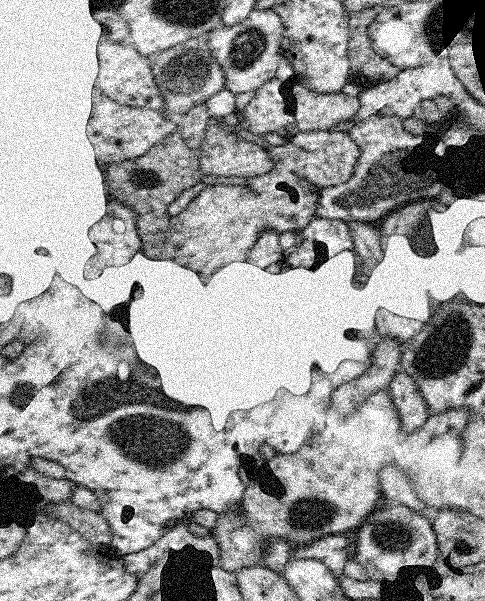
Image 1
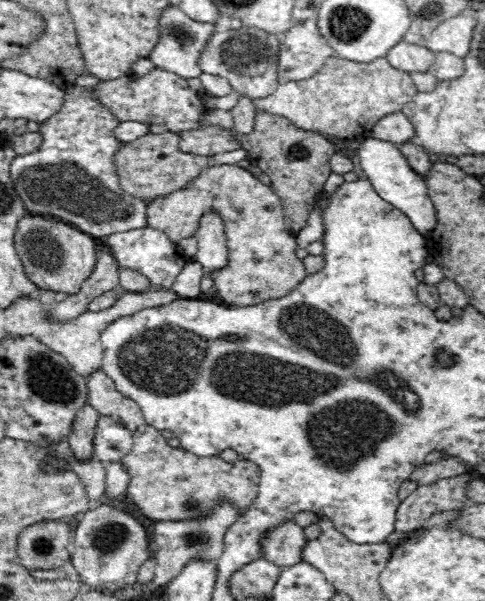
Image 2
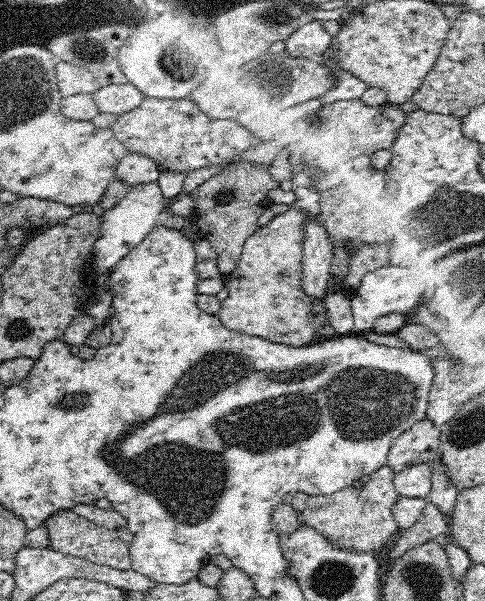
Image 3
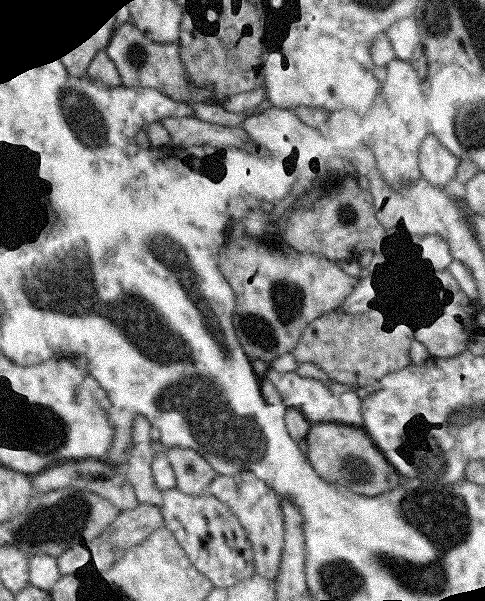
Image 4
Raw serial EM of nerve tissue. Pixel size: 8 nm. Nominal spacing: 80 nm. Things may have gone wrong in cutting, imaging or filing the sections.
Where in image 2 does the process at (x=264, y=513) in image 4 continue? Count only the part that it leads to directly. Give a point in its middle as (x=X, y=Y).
(x=77, y=341)

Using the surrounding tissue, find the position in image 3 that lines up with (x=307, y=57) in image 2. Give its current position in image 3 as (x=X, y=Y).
(x=218, y=96)

